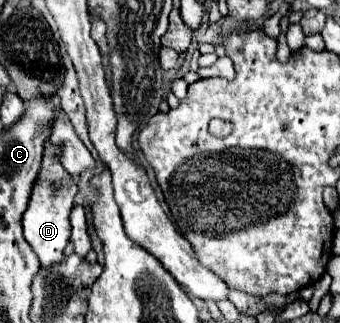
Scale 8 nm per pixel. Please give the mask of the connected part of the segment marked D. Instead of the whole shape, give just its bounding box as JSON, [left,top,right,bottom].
[23,143,77,269]

